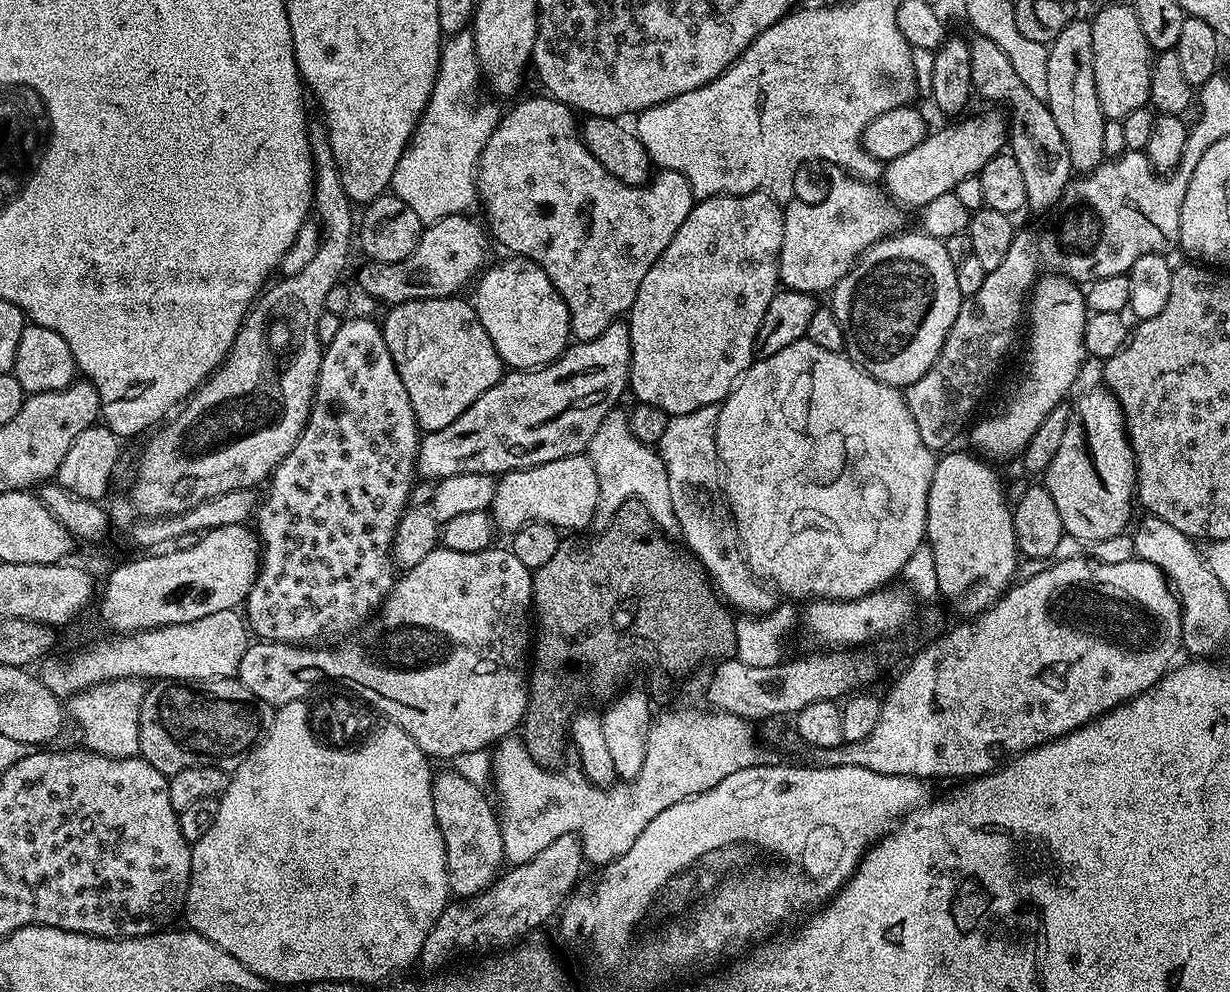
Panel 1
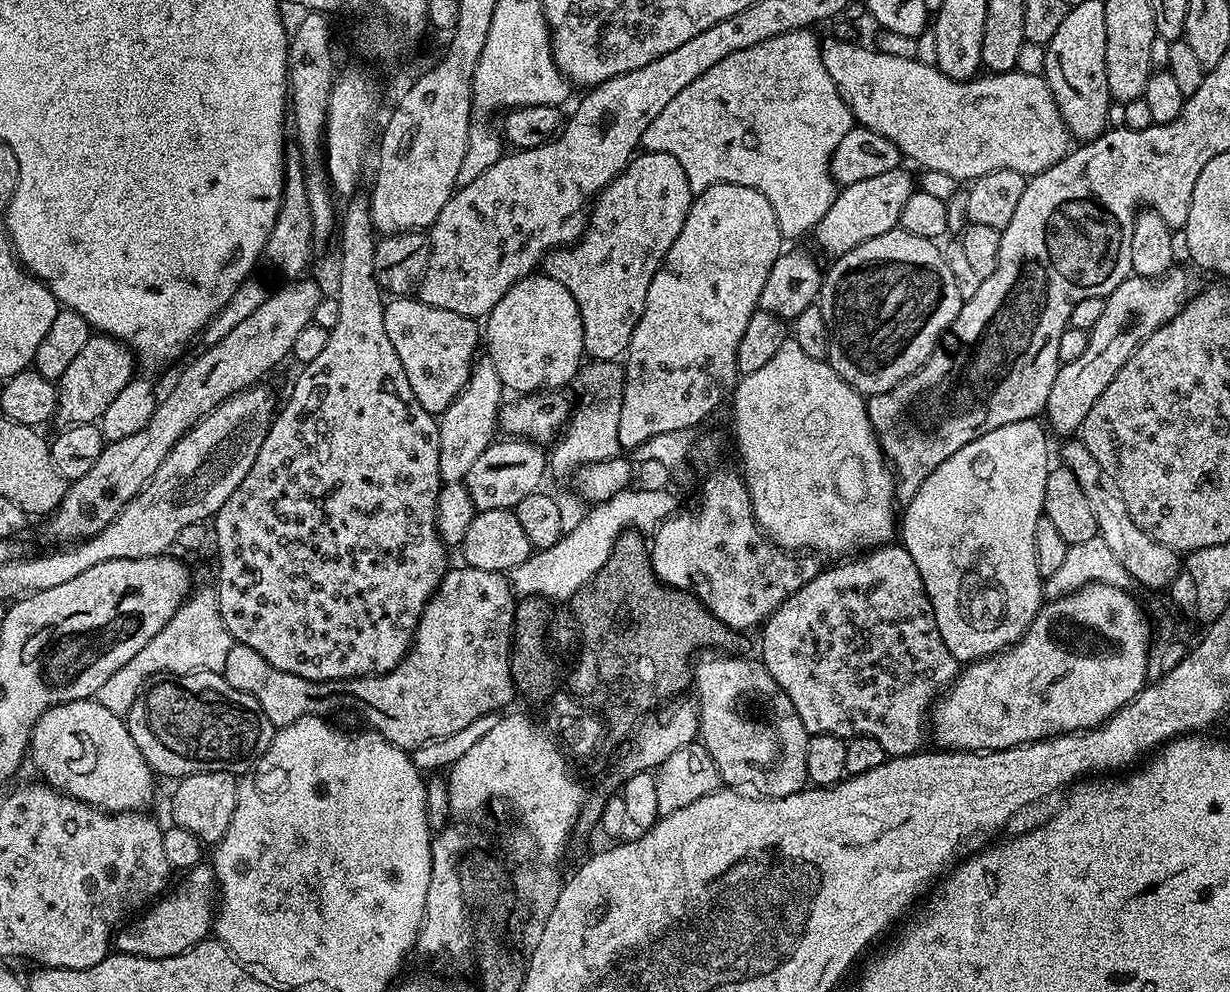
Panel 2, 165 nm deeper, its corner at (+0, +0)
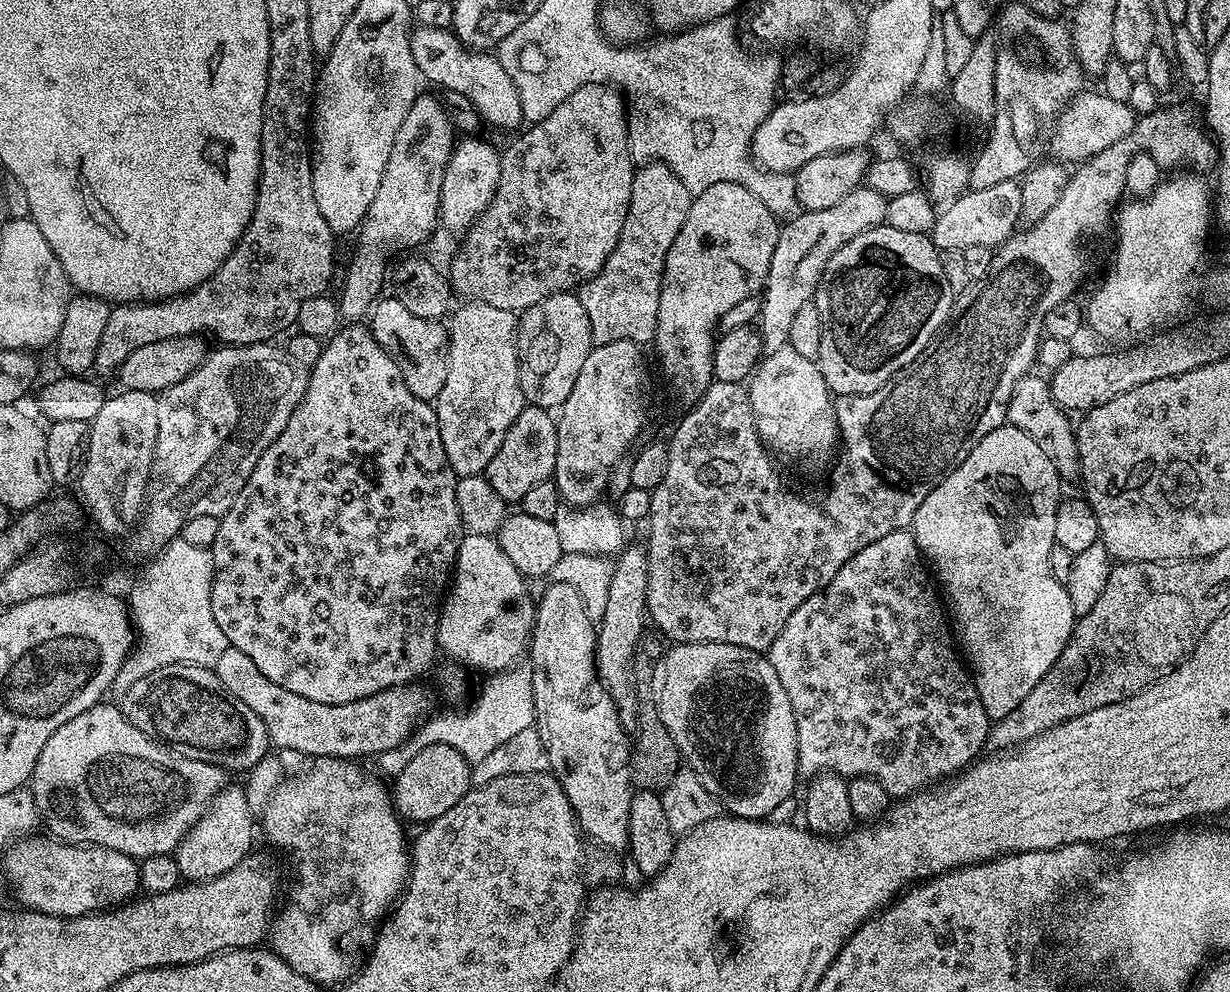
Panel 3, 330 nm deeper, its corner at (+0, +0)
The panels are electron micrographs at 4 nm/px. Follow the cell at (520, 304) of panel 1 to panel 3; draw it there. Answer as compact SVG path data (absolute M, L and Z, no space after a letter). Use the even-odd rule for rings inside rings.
M575 291L542 298L542 302L519 313L516 352L520 355L520 385L525 401L534 408L559 409L570 398L582 362L586 362L586 354L593 347L590 318L586 318L586 310L582 310Z

